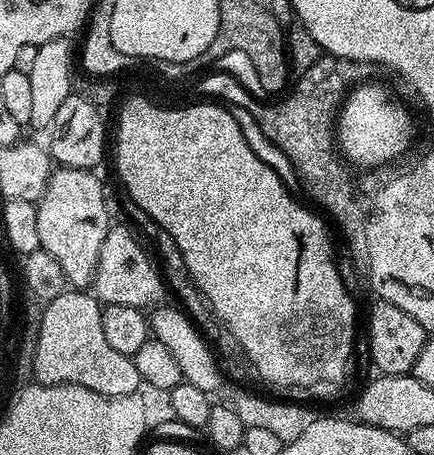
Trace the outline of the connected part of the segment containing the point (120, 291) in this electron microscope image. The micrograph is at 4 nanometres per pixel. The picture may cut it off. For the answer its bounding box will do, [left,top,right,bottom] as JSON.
[91,224,166,310]

